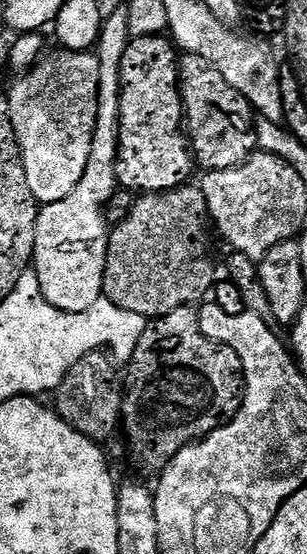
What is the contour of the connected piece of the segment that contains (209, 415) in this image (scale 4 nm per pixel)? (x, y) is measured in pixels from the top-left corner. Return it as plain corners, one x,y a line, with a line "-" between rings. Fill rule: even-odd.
193,306
177,308
175,312
167,312
167,316
152,319
145,327
143,336
139,340
139,344
133,353
133,358
127,364
127,370
129,370
129,382
127,378
127,385
123,390
123,401
121,404
123,434
125,430
126,436
133,441
133,450
137,453
137,458
141,461
141,466
145,470
154,470
154,472
165,470
167,464
171,464
171,460
175,460
175,456
177,456
184,447
208,437
208,435
217,430
218,427
226,426
241,410
241,400
245,397
245,373
243,372
243,364
239,360
235,348
231,348
227,344
216,342
207,336
203,336
203,328
199,324
199,313

